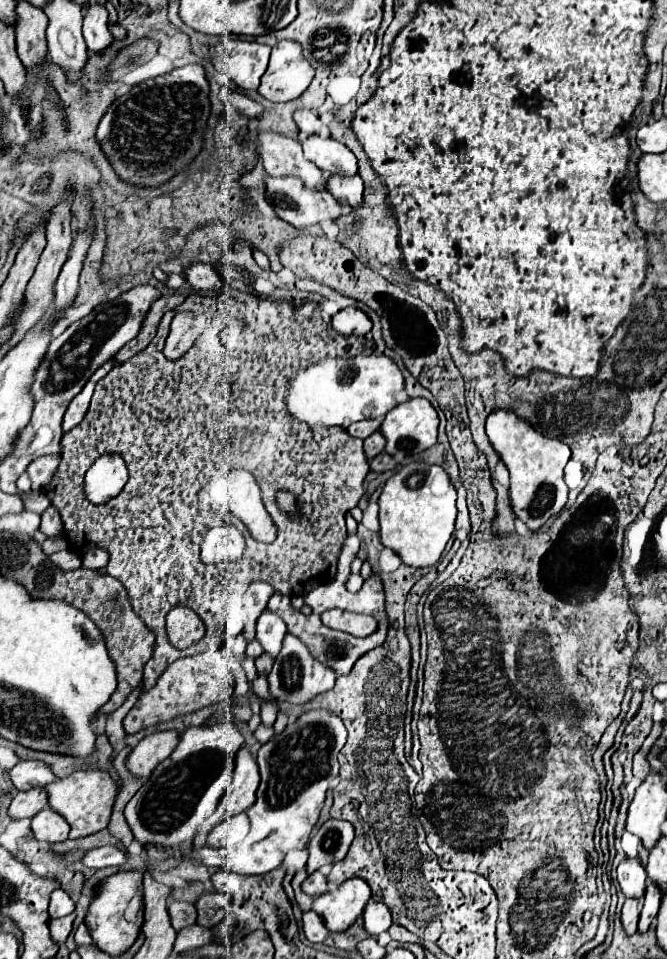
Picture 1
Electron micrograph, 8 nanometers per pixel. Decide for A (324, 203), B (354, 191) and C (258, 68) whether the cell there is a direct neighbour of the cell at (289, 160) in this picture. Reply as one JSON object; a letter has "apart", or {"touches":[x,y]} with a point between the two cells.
{"A":{"touches":[300,180]},"B":{"touches":[325,183]},"C":"apart"}

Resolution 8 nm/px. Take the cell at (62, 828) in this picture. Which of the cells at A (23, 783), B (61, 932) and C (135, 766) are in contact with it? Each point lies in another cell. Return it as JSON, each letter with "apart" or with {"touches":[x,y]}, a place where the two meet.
{"A":"apart","B":"apart","C":"apart"}

